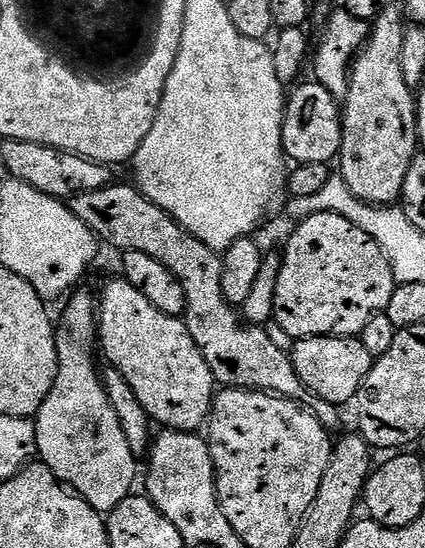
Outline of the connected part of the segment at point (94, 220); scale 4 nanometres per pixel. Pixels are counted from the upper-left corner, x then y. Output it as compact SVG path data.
M117 183L104 189L92 189L88 193L73 196L68 203L70 211L76 213L76 217L80 217L82 226L92 229L92 233L98 236L105 246L107 243L108 246L115 247L115 252L118 253L124 251L148 253L148 257L160 261L160 265L164 265L164 269L168 269L168 273L172 273L172 277L176 277L176 281L180 281L186 298L184 316L186 328L192 341L196 341L204 361L208 361L208 369L212 369L215 384L226 389L265 391L271 395L281 395L283 399L293 399L294 402L305 405L328 429L334 429L338 423L339 408L335 404L324 402L320 397L311 395L307 387L300 381L289 354L282 351L280 345L272 342L269 330L265 326L247 325L242 315L224 297L222 255L208 245L204 245L204 241L192 237L192 233L184 230L167 211L160 209L152 201L148 201L148 197L144 197L137 186L125 187L124 184Z

